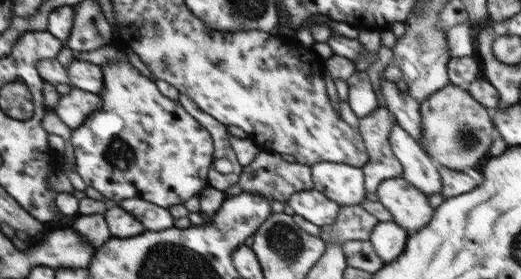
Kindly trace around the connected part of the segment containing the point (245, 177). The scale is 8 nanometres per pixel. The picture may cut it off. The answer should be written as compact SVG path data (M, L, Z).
M261 150L237 182L240 192L259 192L270 201L287 202L296 192L313 188L311 167L282 159L280 153Z

